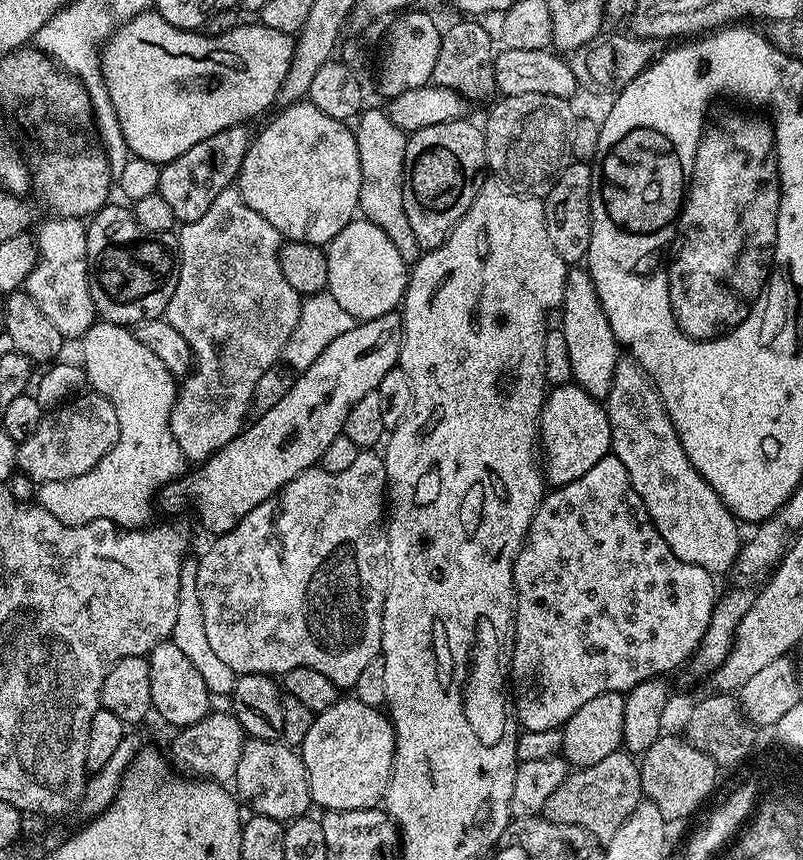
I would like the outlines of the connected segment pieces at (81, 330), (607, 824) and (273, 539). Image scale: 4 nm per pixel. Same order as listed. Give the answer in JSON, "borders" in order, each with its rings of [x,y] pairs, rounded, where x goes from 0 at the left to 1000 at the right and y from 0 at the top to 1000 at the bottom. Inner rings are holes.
{"borders":[[[[70,251],[60,253],[46,270],[45,308],[35,320],[32,337],[42,351],[47,351],[47,360],[62,370],[62,376],[81,393],[103,393],[107,384],[121,376],[122,364],[110,331],[110,297],[107,295],[107,277],[110,266],[103,255],[92,251]]],[[[773,872],[750,881],[750,886],[740,886],[740,891],[709,897],[700,914],[685,923],[675,945],[677,952],[725,960],[725,965],[755,979],[800,933],[796,893],[796,887],[781,873]]],[[[450,523],[446,534],[441,536],[436,543],[425,549],[408,549],[405,544],[397,542],[384,544],[376,551],[371,551],[371,556],[366,556],[355,567],[342,572],[336,579],[331,579],[331,584],[326,584],[321,588],[316,588],[316,593],[311,593],[311,598],[306,598],[301,602],[301,607],[296,607],[296,612],[291,612],[291,616],[286,616],[281,621],[268,624],[263,630],[264,634],[255,640],[249,647],[249,657],[244,660],[244,693],[243,701],[252,705],[252,724],[257,727],[257,743],[262,745],[262,752],[265,753],[267,760],[271,760],[271,765],[276,765],[276,770],[281,770],[281,774],[286,774],[286,779],[298,785],[306,784],[331,784],[333,786],[344,788],[350,784],[366,779],[371,774],[381,774],[386,779],[397,779],[400,784],[406,784],[406,788],[411,788],[411,793],[416,793],[416,798],[425,802],[442,801],[451,779],[456,779],[456,774],[461,774],[461,770],[466,770],[474,762],[473,748],[476,747],[476,719],[478,717],[478,701],[481,700],[481,691],[483,690],[483,616],[481,613],[481,569],[483,565],[483,552],[481,551],[481,542],[478,541],[477,529],[468,523]]]]}

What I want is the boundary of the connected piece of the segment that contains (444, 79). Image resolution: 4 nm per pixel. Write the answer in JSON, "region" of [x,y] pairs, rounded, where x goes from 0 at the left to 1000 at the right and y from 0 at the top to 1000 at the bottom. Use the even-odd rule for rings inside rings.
{"region":[[[573,21],[569,28],[563,28],[559,33],[552,34],[548,52],[545,53],[545,72],[540,72],[540,86],[537,97],[544,102],[564,102],[572,112],[578,113],[579,117],[603,116],[608,110],[618,107],[618,92],[615,91],[615,76],[618,66],[615,64],[615,55],[613,56],[613,47],[615,51],[615,42],[601,33],[601,27],[594,26],[588,21]]]}

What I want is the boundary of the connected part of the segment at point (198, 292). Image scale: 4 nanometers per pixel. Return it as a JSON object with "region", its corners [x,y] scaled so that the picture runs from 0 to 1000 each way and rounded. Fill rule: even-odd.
{"region":[[[290,216],[276,221],[276,226],[271,226],[271,230],[267,230],[267,235],[262,235],[262,244],[257,244],[257,249],[252,249],[252,253],[228,262],[223,270],[224,317],[222,319],[222,333],[217,333],[217,347],[212,347],[203,371],[209,372],[212,379],[217,379],[217,384],[222,384],[222,388],[227,388],[227,393],[232,393],[239,408],[242,427],[233,437],[228,438],[227,445],[223,448],[219,466],[212,481],[212,500],[222,514],[222,519],[229,524],[230,536],[253,537],[265,526],[281,519],[281,514],[286,514],[295,505],[304,501],[314,477],[316,449],[321,449],[321,440],[326,440],[326,435],[331,435],[331,430],[345,427],[346,420],[352,415],[356,398],[361,393],[361,388],[366,388],[366,379],[371,379],[376,345],[366,337],[366,333],[361,333],[361,328],[356,328],[356,322],[351,319],[351,309],[349,308],[351,276],[349,270],[341,267],[341,263],[336,263],[336,258],[331,258],[331,253],[326,253],[326,249],[321,249],[321,244],[311,244],[311,240],[306,240],[298,217]]]}

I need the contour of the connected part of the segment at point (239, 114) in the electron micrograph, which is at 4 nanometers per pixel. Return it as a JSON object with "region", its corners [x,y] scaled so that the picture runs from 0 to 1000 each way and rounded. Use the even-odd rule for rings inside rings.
{"region":[[[186,12],[172,16],[166,23],[159,23],[136,43],[125,62],[125,85],[130,88],[131,100],[137,109],[137,119],[142,123],[142,133],[147,137],[147,147],[152,151],[152,160],[157,165],[161,178],[203,193],[217,184],[232,179],[232,174],[237,174],[237,170],[247,170],[247,165],[257,165],[257,160],[267,160],[267,156],[281,153],[285,149],[308,145],[310,143],[308,140],[326,134],[339,120],[342,122],[351,95],[361,81],[361,72],[367,57],[369,49],[365,43],[351,40],[351,35],[336,35],[321,26],[314,26],[314,28],[301,26],[281,40],[262,42],[249,35],[212,30],[212,26],[207,26],[207,21],[202,21],[198,14]]]}

